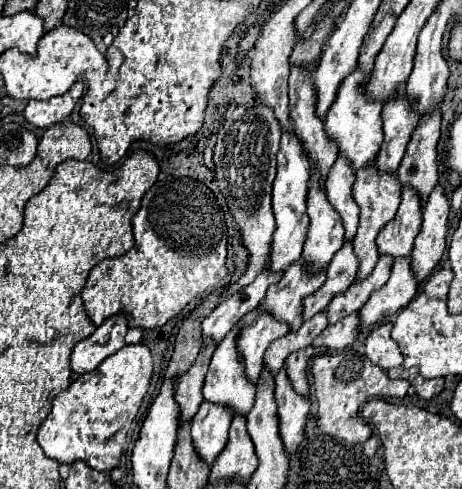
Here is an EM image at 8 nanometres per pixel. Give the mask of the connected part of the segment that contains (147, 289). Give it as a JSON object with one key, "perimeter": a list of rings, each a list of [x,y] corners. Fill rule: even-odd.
{"perimeter":[[[163,176],[145,192],[133,230],[135,246],[119,258],[99,262],[81,290],[83,308],[95,326],[113,314],[125,314],[131,328],[161,328],[191,300],[227,282],[225,216],[205,184]]]}

